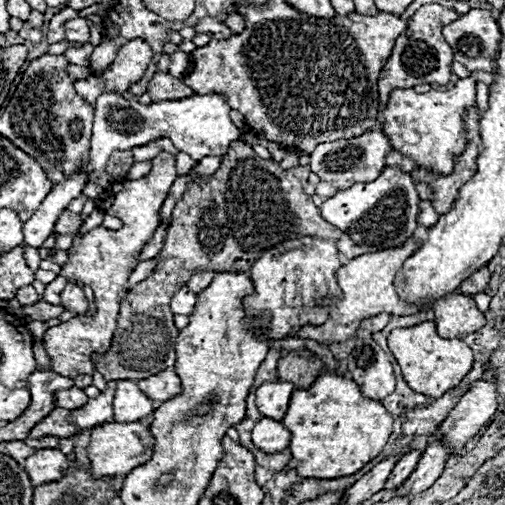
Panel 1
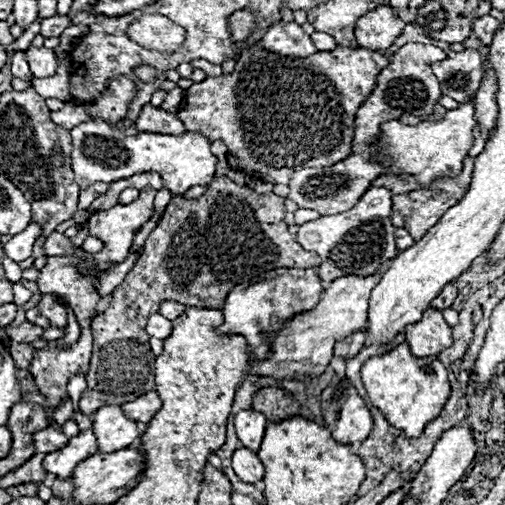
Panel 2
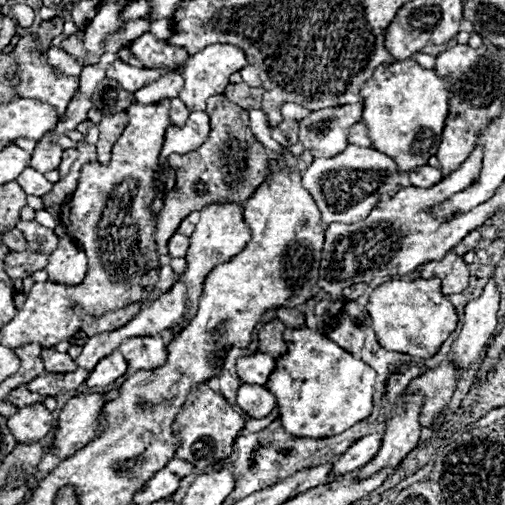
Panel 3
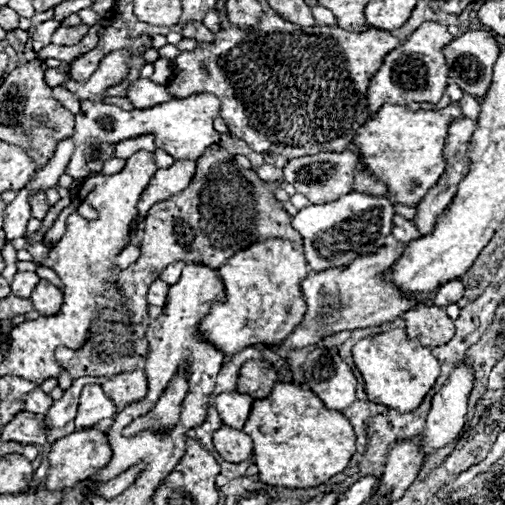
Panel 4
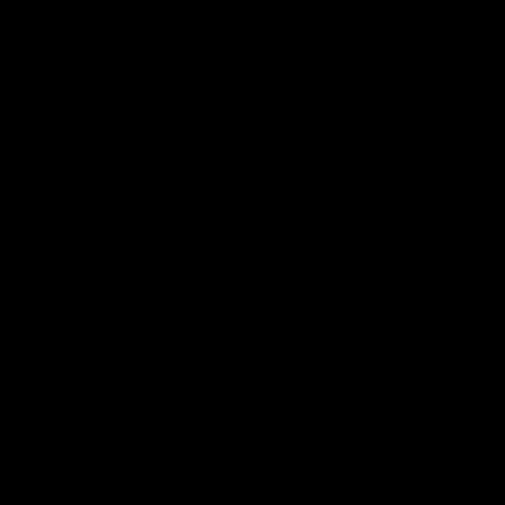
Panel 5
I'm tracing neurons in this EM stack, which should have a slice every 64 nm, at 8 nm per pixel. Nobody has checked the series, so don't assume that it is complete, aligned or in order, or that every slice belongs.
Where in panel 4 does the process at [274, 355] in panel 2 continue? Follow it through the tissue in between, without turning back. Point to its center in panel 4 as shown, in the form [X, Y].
[350, 298]

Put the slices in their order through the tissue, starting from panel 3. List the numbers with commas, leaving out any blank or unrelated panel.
3, 4, 1, 2

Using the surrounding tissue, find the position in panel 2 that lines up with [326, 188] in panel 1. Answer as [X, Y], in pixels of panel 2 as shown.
[299, 215]

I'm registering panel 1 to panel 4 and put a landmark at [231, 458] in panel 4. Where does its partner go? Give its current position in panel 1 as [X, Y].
[273, 454]

